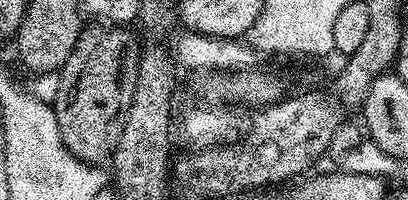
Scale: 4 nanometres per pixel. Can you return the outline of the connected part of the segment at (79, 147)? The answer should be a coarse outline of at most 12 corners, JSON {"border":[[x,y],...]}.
{"border":[[118,24],[85,27],[52,105],[68,152],[111,157],[139,55]]}

